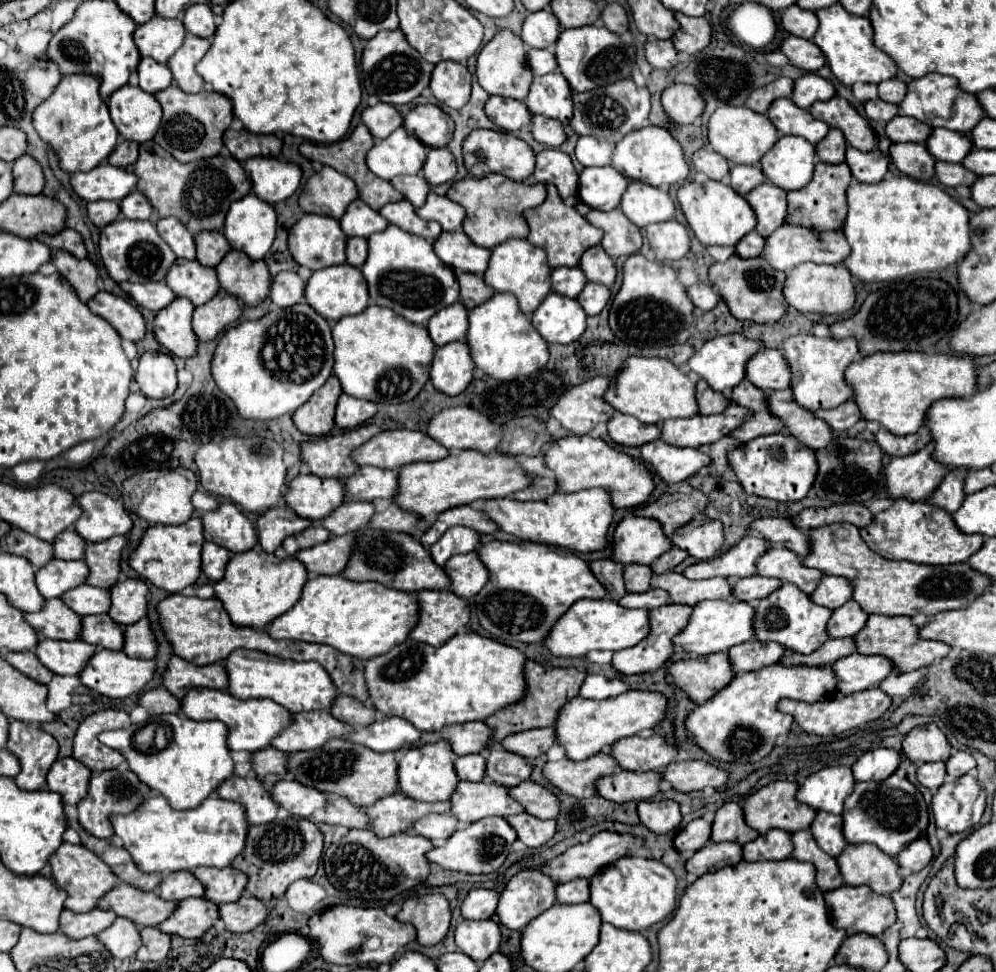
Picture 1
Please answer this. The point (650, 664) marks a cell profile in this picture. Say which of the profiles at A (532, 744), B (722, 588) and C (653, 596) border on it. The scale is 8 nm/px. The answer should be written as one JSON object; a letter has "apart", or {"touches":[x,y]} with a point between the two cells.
{"A":"apart","B":{"touches":[680,603]},"C":{"touches":[658,607]}}

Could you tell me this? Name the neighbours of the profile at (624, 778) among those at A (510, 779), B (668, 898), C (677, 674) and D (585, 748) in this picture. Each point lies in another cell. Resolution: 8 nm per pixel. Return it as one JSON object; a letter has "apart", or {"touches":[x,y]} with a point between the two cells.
{"A":"apart","B":"apart","C":"apart","D":"apart"}

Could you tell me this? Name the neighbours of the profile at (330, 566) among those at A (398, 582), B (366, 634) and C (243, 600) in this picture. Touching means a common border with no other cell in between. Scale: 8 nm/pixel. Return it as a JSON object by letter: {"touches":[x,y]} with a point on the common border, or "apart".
{"A":{"touches":[350,553]},"B":{"touches":[325,574]},"C":{"touches":[302,564]}}

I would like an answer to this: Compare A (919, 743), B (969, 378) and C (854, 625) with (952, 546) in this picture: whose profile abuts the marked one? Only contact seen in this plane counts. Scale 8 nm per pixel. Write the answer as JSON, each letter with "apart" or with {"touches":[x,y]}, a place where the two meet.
{"A":"apart","B":"apart","C":"apart"}

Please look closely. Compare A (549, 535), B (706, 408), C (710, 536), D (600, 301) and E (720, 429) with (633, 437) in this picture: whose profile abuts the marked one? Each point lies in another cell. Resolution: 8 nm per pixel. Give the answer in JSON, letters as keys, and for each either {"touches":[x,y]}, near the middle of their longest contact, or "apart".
{"A":"apart","B":"apart","C":"apart","D":"apart","E":{"touches":[659,431]}}

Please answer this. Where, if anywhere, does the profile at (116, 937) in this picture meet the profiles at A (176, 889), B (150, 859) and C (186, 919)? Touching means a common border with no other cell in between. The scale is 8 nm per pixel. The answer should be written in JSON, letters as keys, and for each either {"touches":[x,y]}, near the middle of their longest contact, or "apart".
{"A":"apart","B":"apart","C":"apart"}

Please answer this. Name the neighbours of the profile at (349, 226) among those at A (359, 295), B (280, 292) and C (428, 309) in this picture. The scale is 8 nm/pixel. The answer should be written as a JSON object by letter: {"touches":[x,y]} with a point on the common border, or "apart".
{"A":"apart","B":"apart","C":{"touches":[378,231]}}

